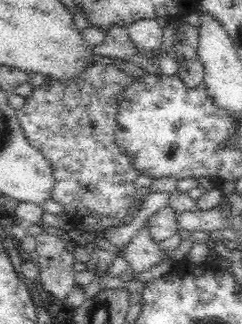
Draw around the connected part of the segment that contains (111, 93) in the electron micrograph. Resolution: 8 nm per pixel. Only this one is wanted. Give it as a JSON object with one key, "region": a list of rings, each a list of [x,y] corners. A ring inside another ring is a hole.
{"region":[[[94,63],[86,67],[77,77],[67,81],[48,77],[25,98],[24,106],[16,110],[17,119],[26,139],[34,149],[42,151],[52,165],[55,178],[52,200],[64,205],[66,215],[70,217],[70,223],[74,223],[74,226],[89,214],[122,220],[130,212],[131,202],[137,194],[134,181],[140,174],[132,166],[130,159],[118,149],[114,129],[117,127],[115,114],[119,107],[118,95],[134,79],[114,65]]]}

